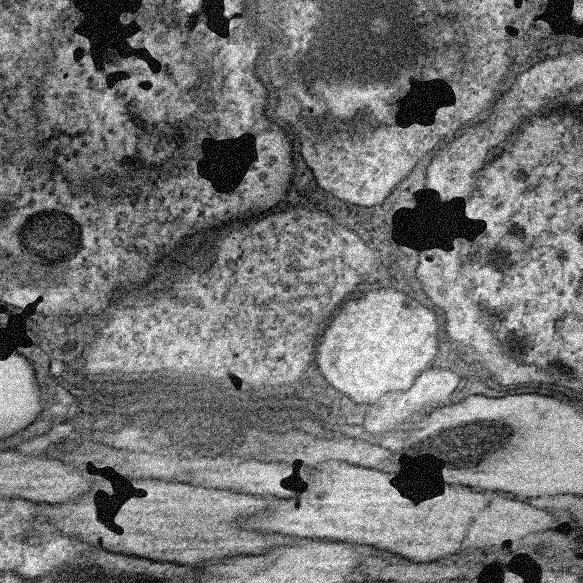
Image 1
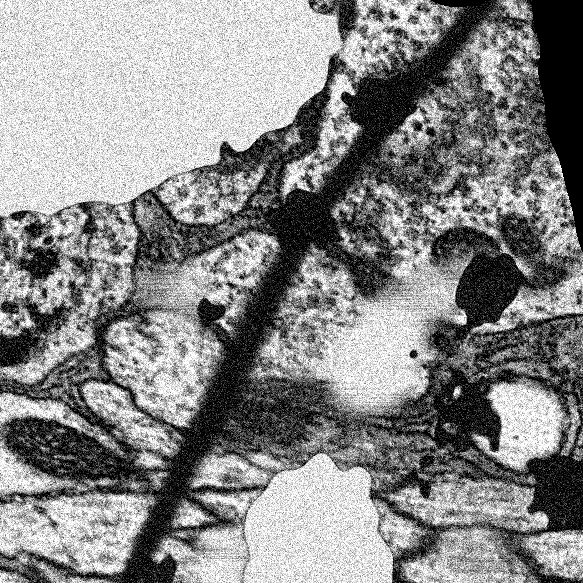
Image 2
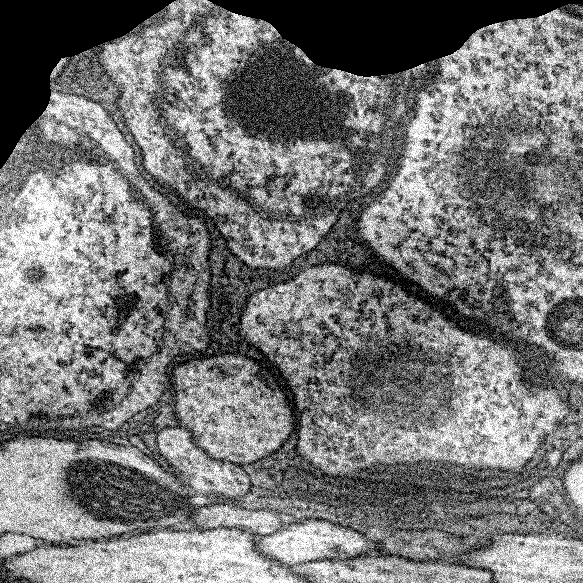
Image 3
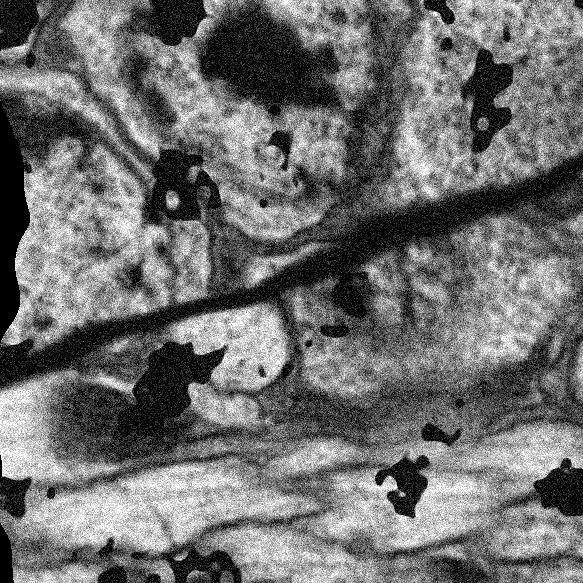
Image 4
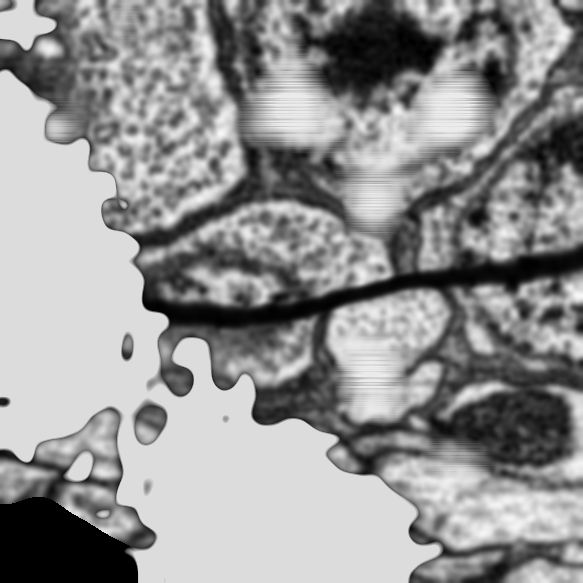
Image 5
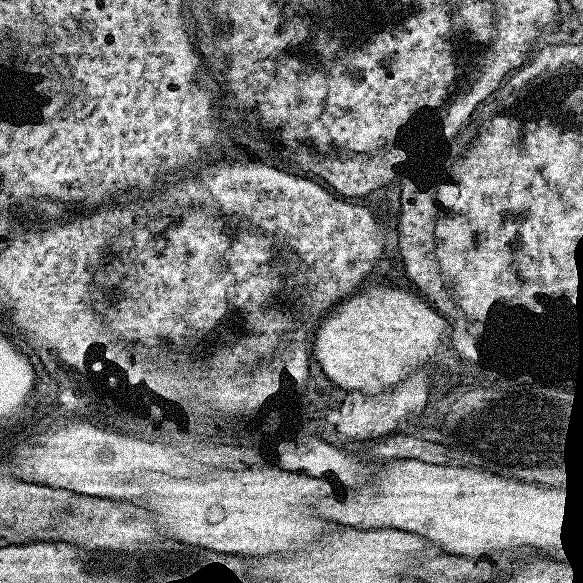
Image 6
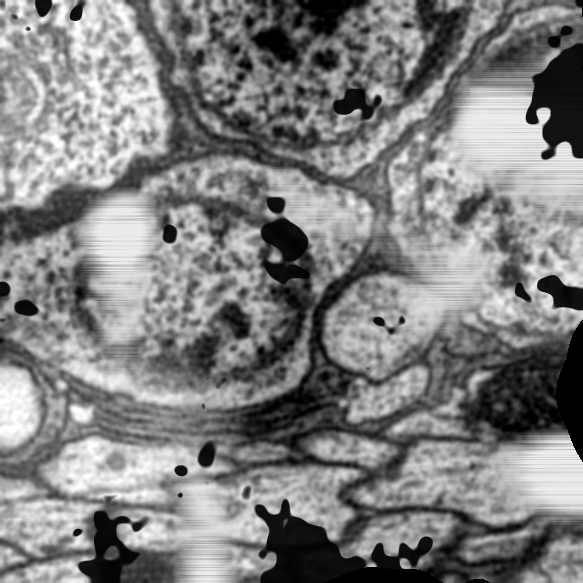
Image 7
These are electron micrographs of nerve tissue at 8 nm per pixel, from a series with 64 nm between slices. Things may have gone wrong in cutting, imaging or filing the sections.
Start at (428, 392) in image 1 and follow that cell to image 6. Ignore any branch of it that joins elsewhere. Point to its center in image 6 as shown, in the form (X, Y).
(364, 417)

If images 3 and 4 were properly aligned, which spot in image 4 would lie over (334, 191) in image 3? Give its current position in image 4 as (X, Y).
(330, 163)

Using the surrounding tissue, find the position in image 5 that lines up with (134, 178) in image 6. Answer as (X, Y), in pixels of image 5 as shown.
(154, 209)

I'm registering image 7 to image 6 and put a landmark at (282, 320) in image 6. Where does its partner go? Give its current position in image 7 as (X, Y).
(278, 309)

